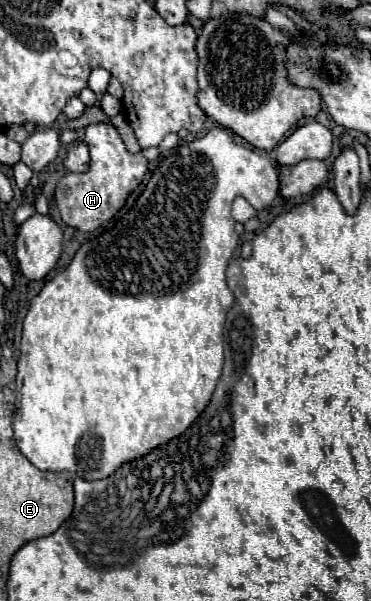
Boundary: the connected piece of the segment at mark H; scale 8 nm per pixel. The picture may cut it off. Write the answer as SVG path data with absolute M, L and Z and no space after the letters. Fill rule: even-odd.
M110 123L88 125L84 143L90 149L90 169L86 173L66 173L58 181L54 199L66 225L82 233L90 233L110 221L124 207L128 195L142 183L148 169L148 159L144 155L128 153L118 129Z

